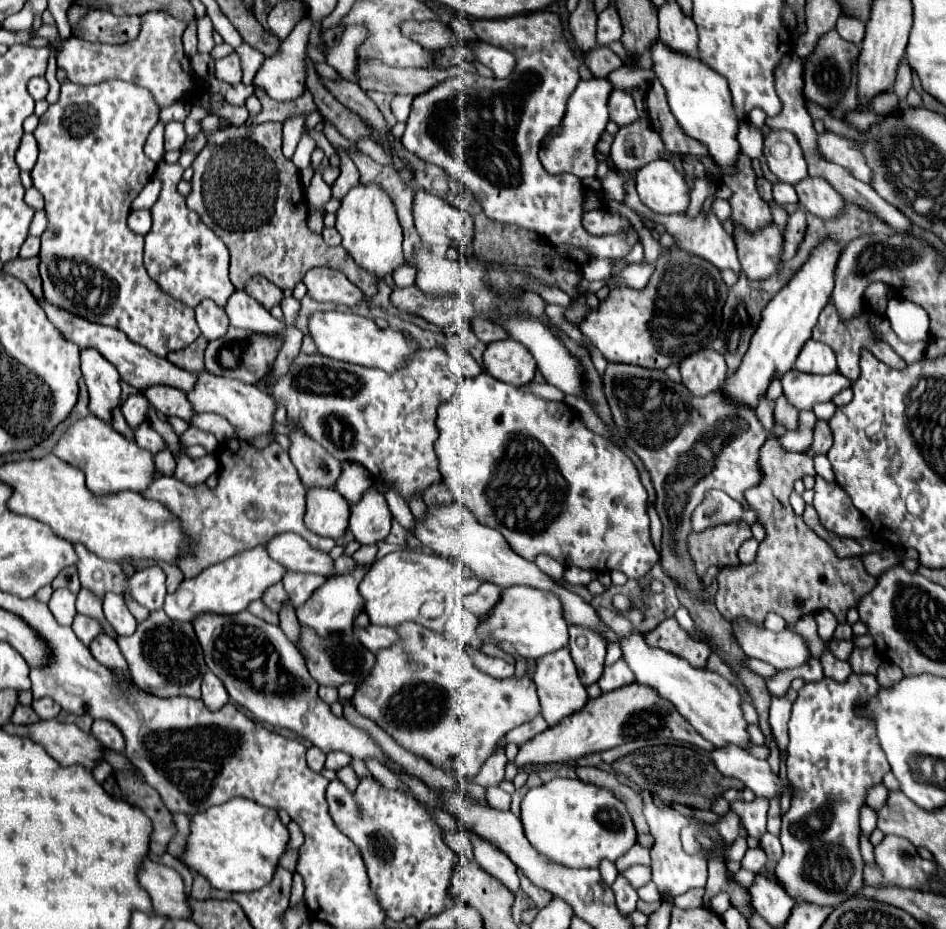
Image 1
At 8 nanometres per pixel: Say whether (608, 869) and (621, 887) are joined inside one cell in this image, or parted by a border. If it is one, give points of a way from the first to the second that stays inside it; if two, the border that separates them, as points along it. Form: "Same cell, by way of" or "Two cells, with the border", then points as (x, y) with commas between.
Two cells, with the border (611, 886), (614, 884), (614, 881), (617, 879), (617, 876), (619, 874)

